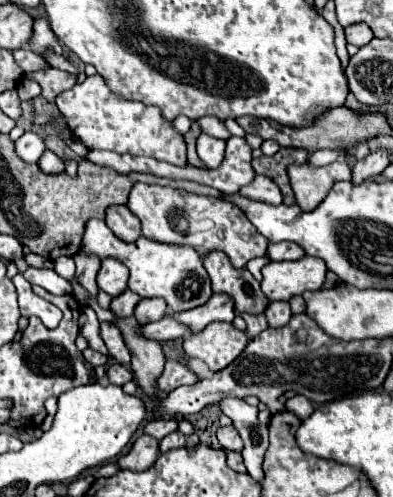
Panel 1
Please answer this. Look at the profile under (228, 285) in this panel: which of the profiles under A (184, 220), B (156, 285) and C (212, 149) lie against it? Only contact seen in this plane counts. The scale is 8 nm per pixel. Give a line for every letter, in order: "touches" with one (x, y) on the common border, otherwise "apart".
A: touches (227, 256)
B: touches (208, 276)
C: apart

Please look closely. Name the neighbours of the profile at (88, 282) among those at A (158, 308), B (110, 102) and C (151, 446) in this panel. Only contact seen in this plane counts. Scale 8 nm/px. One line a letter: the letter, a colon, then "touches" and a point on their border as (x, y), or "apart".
A: apart
B: apart
C: apart

